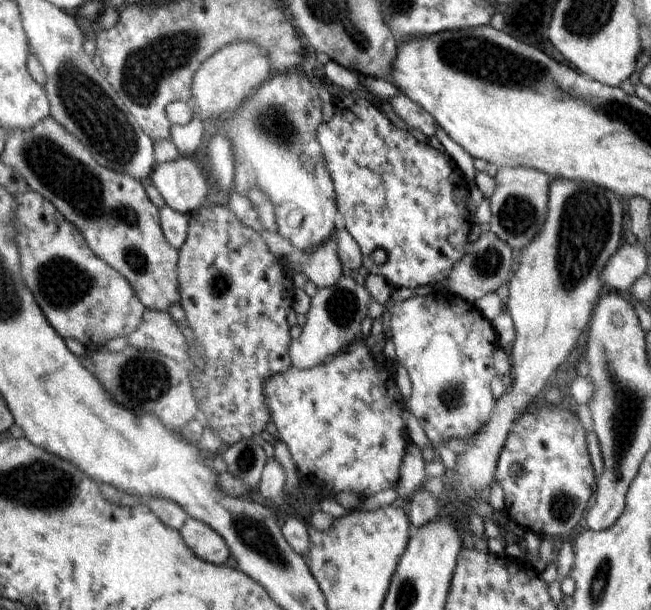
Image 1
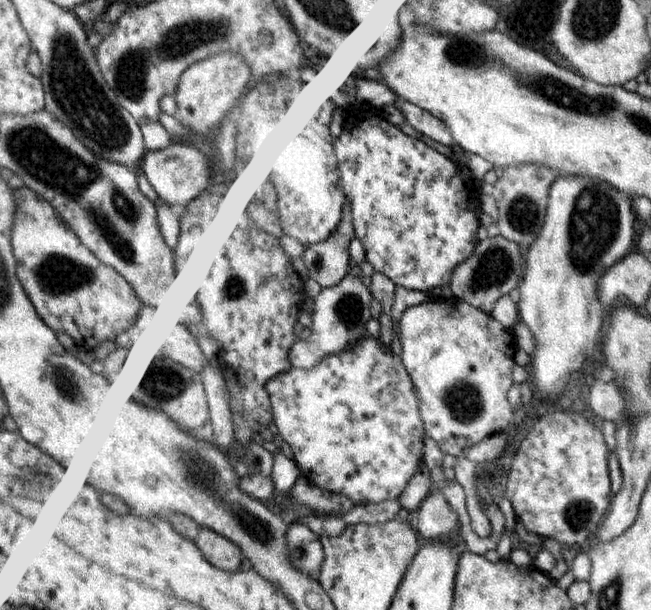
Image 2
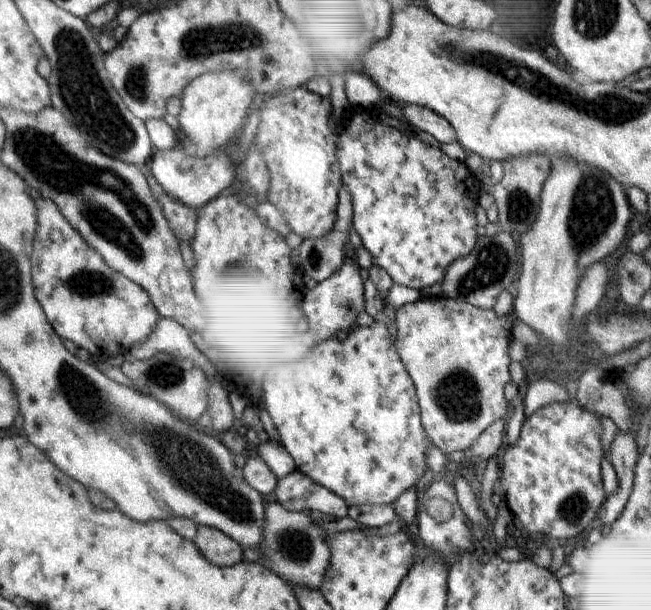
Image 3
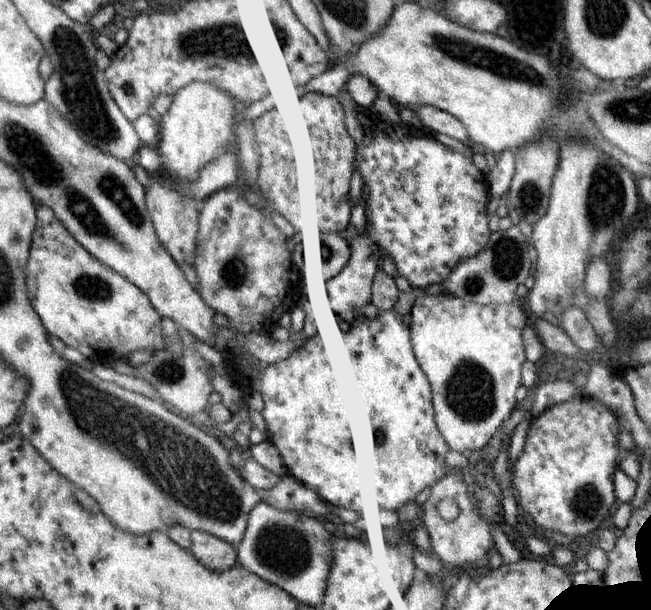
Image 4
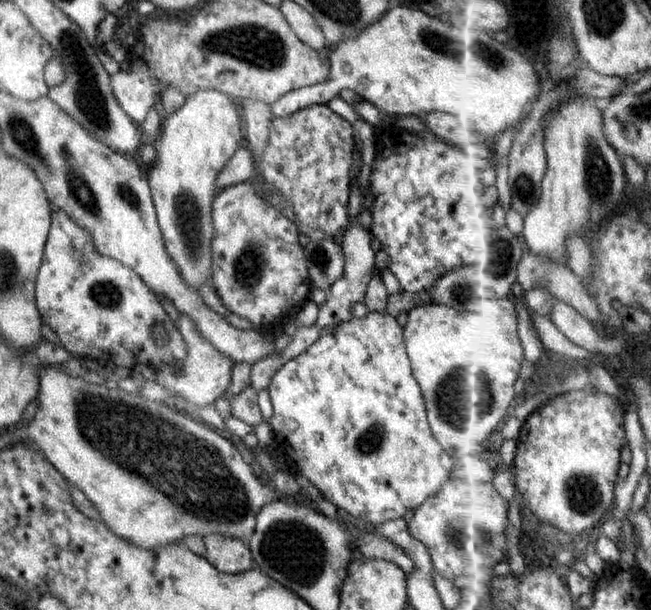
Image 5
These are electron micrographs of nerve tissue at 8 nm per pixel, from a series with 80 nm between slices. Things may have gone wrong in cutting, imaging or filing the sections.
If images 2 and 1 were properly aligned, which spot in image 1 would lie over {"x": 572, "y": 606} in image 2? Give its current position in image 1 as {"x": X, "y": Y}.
{"x": 563, "y": 600}

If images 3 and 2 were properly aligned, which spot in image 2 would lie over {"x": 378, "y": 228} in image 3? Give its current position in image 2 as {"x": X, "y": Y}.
{"x": 382, "y": 231}

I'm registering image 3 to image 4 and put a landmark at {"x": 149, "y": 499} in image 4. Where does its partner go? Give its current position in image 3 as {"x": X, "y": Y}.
{"x": 156, "y": 497}

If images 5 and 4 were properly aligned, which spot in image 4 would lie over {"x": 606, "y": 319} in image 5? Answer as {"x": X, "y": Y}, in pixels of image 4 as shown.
{"x": 614, "y": 321}

